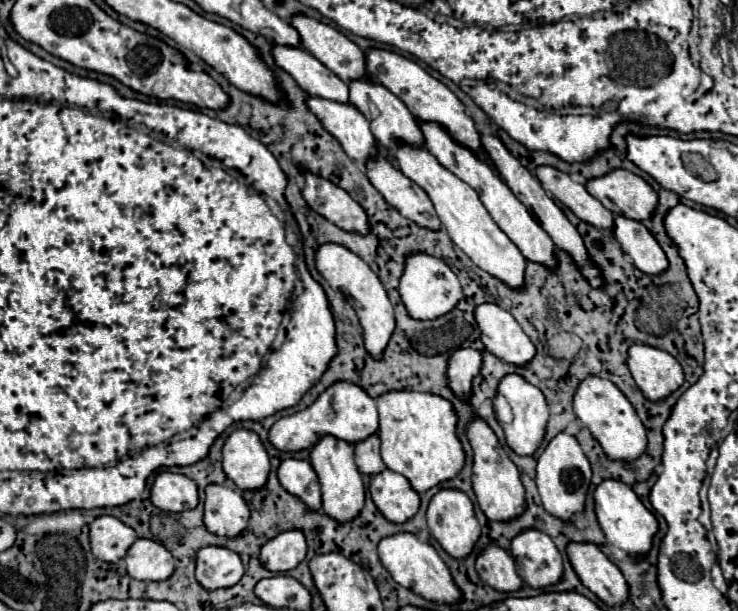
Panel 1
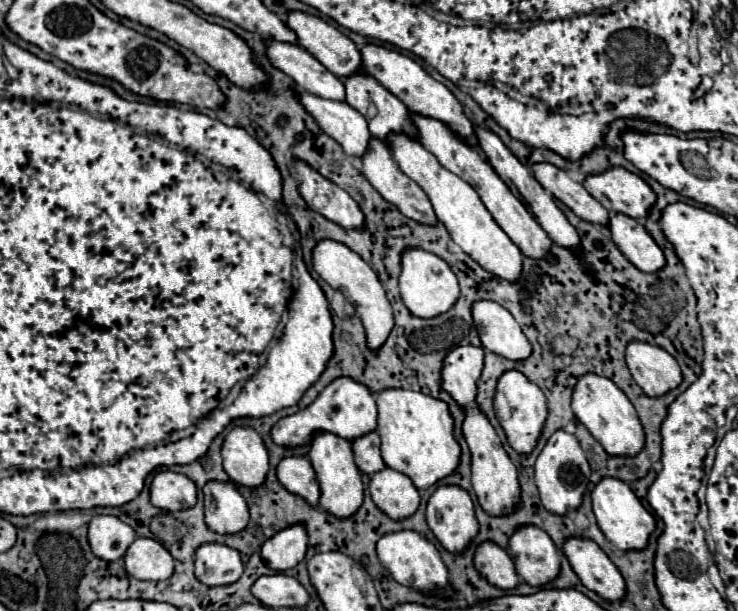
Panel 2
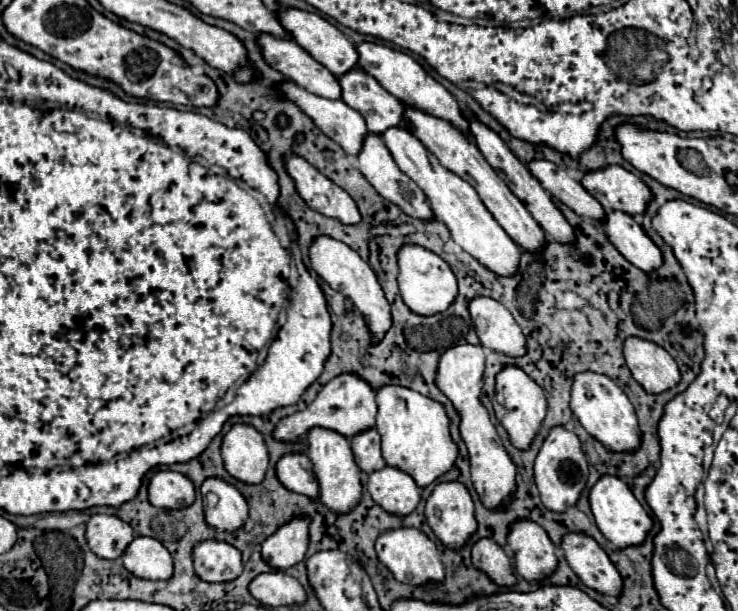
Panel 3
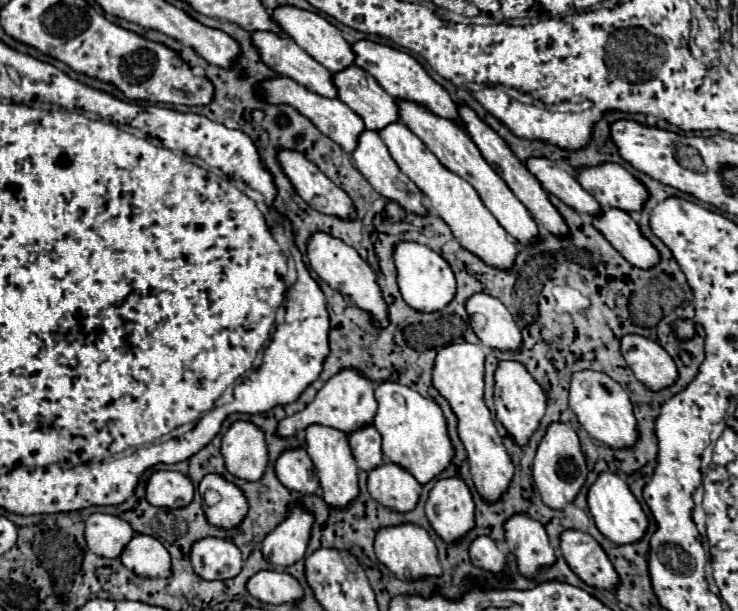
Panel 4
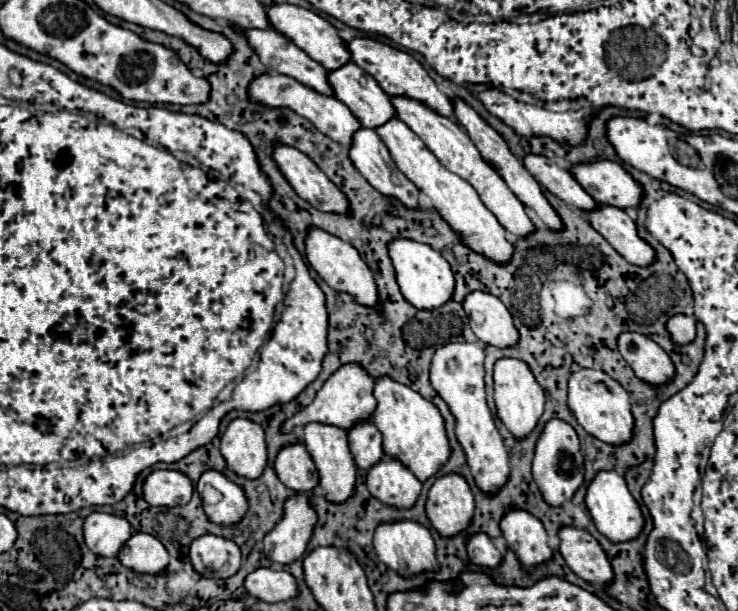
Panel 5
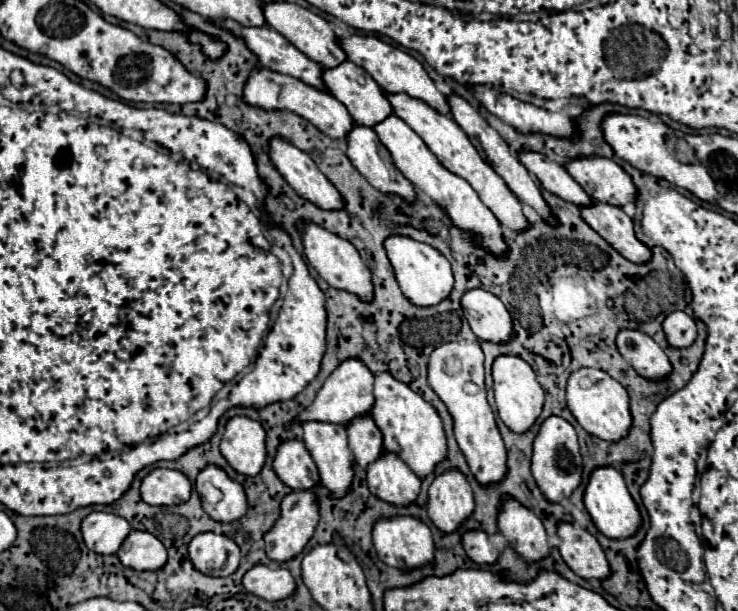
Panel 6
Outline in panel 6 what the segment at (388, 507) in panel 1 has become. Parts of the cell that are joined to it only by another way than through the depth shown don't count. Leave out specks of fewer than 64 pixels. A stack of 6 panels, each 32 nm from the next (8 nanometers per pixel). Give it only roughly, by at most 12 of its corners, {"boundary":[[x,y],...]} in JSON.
{"boundary":[[392,452],[366,468],[368,490],[410,506],[420,478]]}

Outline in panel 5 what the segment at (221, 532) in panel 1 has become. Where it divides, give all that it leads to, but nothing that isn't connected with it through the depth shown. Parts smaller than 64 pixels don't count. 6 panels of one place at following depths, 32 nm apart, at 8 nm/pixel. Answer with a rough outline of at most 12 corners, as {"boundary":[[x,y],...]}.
{"boundary":[[208,470],[198,490],[212,486],[222,494],[206,516],[220,526],[240,522],[248,510],[240,486],[222,472]]}

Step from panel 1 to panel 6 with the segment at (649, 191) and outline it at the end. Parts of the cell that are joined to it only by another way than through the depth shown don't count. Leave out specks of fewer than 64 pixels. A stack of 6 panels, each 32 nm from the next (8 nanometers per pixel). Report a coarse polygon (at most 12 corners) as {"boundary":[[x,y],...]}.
{"boundary":[[576,158],[566,170],[596,202],[636,202],[636,184],[614,160]]}

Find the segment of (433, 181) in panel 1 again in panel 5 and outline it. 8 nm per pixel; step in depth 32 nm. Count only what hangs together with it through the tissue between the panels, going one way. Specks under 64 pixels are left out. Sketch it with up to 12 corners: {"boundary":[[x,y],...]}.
{"boundary":[[402,120],[376,132],[432,208],[494,264],[514,244],[466,180]]}

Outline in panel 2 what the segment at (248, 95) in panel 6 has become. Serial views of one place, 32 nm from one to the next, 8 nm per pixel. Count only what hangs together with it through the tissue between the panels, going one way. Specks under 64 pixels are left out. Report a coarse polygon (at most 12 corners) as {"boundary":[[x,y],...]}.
{"boundary":[[298,92],[348,156],[364,156],[368,122],[346,102]]}

